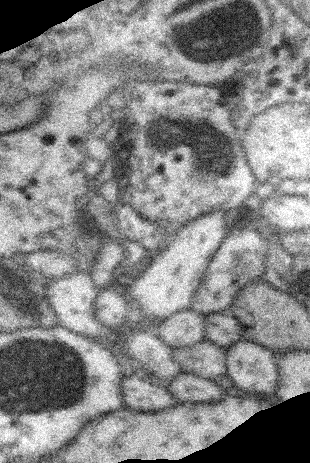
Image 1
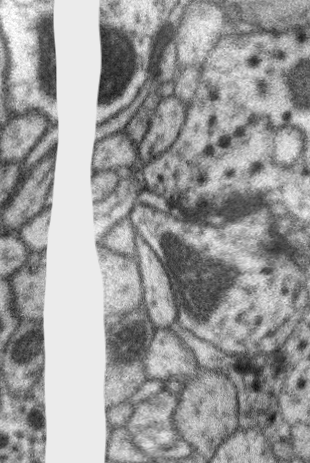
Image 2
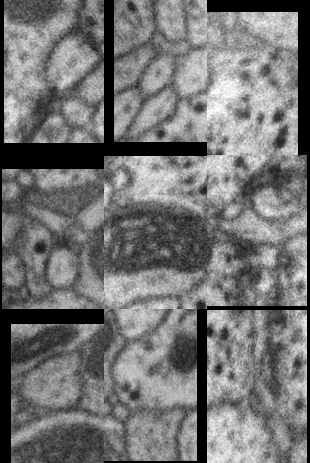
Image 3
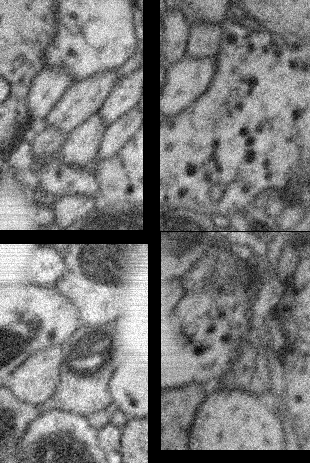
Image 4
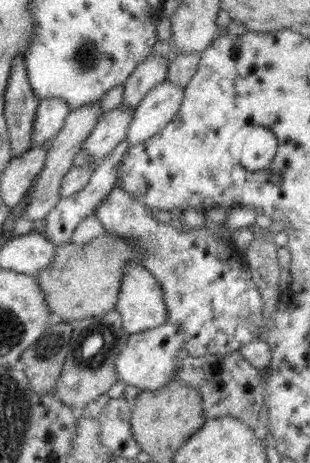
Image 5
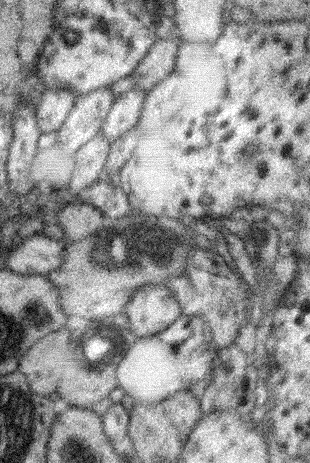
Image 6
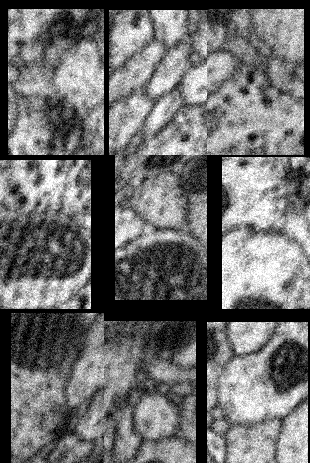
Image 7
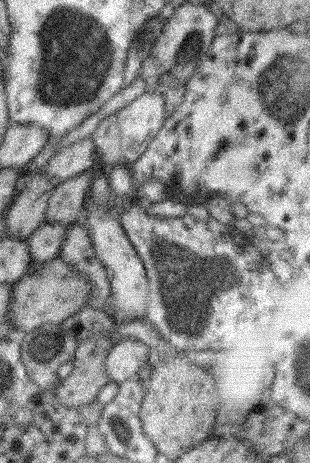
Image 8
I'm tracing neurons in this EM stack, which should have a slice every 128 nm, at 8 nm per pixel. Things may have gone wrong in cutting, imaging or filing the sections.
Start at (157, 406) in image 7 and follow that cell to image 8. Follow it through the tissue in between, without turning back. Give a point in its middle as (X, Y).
(2, 261)

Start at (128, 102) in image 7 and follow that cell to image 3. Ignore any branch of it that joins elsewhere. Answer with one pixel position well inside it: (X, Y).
(118, 112)

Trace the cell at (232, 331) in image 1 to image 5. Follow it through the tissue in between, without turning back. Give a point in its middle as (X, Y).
(61, 223)

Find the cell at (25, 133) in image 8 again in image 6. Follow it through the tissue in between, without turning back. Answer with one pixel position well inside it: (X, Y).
(53, 108)

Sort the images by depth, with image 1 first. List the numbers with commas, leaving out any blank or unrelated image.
1, 8, 2, 5, 6, 4, 3, 7

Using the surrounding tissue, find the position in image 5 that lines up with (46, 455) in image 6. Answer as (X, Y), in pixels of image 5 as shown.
(43, 453)

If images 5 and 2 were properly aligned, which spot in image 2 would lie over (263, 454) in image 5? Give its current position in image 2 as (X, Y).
(280, 459)

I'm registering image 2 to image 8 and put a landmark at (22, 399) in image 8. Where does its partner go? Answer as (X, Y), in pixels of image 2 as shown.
(0, 408)

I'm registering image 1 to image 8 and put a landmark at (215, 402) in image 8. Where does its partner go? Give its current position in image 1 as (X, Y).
(283, 113)

